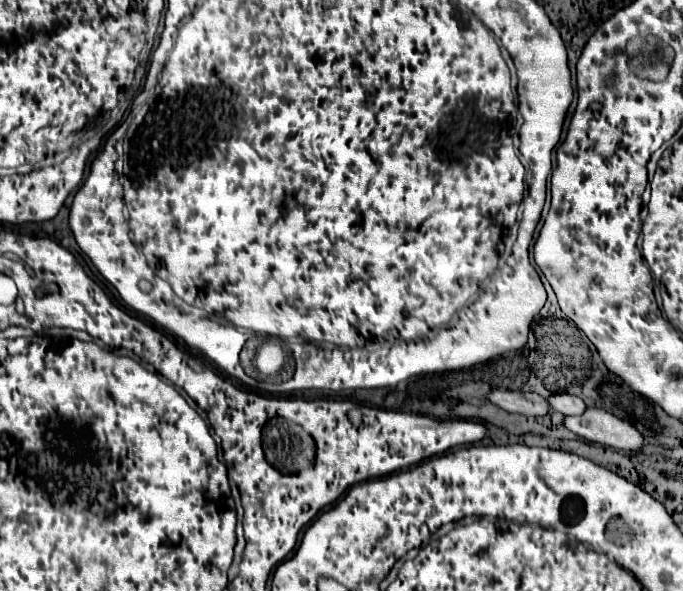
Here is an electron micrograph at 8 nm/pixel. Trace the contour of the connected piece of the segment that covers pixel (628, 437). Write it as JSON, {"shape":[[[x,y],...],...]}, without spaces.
{"shape":[[[587,408],[581,416],[565,416],[563,426],[577,436],[619,450],[639,450],[643,446],[641,434],[625,420],[615,418],[607,410]]]}

